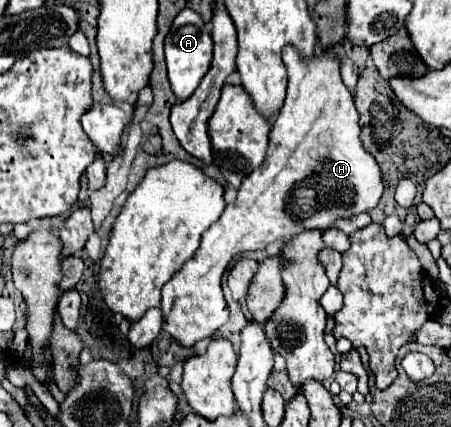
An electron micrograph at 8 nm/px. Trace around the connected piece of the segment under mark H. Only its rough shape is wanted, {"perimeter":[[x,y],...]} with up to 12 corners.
{"perimeter":[[283,49],[267,157],[161,289],[183,347],[243,251],[377,207],[339,57]]}

